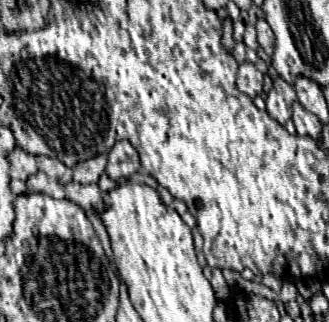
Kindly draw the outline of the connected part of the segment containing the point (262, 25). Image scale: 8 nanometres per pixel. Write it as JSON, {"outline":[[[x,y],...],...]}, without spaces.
{"outline":[[[260,18],[256,22],[256,32],[258,32],[260,48],[270,56],[272,50],[274,50],[274,34],[272,34],[272,30],[270,30],[270,26],[268,26],[268,22],[264,18]]]}

